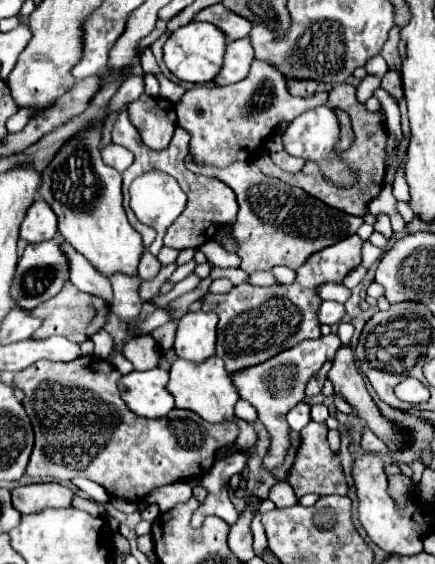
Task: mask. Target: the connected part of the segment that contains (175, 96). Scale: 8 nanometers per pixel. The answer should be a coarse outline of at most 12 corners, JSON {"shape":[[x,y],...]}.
{"shape":[[156,74],[160,82],[160,96],[178,102],[186,92],[182,86]]}

